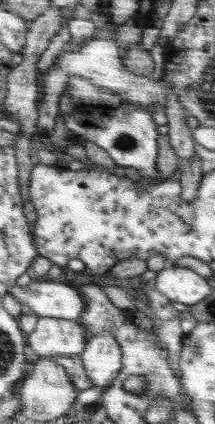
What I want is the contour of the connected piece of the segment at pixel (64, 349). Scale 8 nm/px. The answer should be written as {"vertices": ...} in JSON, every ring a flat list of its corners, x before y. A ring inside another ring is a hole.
{"vertices":[[39,317,38,325,28,334,28,347,35,357,76,355,86,350,89,335,77,320]]}

